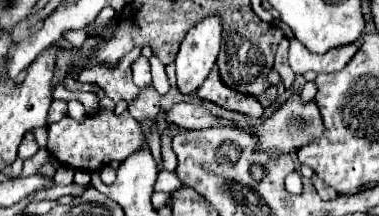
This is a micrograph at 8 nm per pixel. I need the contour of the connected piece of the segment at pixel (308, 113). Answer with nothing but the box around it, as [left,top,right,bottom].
[249,96,323,156]

